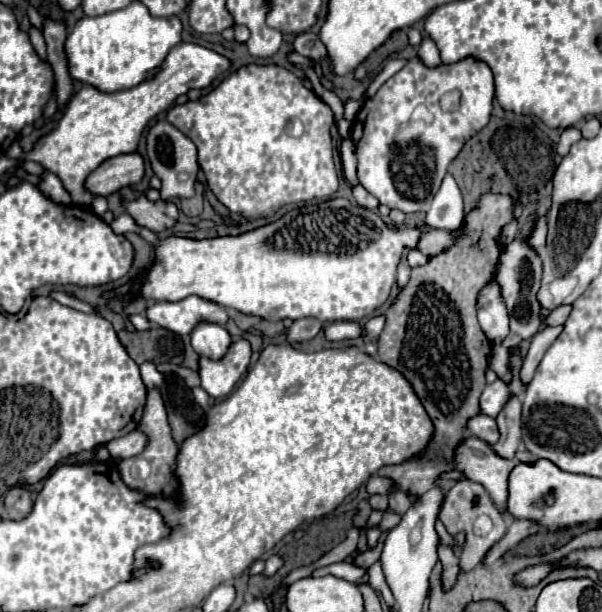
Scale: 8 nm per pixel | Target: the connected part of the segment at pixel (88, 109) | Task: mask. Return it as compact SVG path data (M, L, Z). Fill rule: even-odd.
M178 44L174 46L166 60L162 62L156 76L140 82L134 88L122 92L100 92L94 86L82 86L66 106L66 114L60 118L54 130L44 134L34 148L28 152L28 160L38 162L48 172L54 172L64 188L72 194L74 204L90 206L94 196L84 190L84 178L106 158L134 152L142 130L146 124L168 110L180 94L186 94L190 88L206 88L210 86L222 72L230 68L230 62L198 44Z

